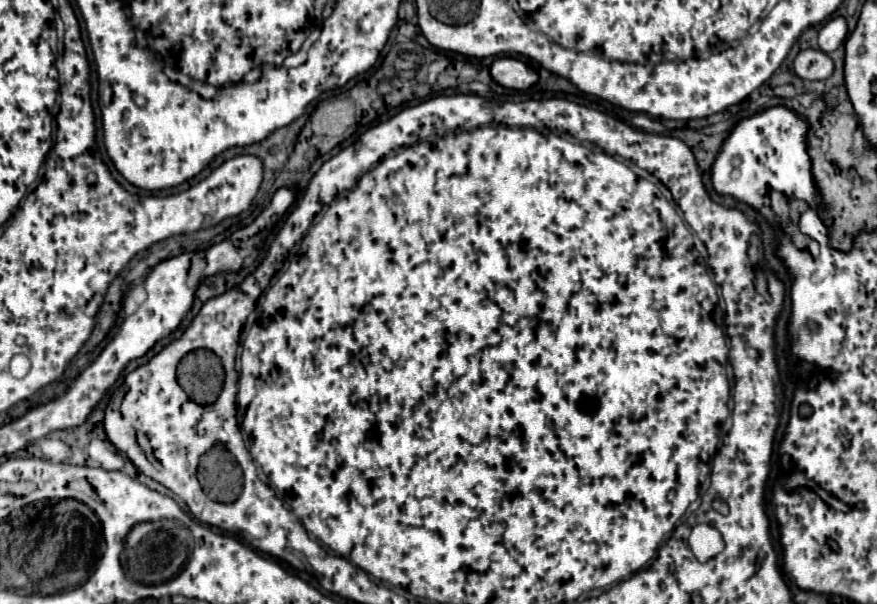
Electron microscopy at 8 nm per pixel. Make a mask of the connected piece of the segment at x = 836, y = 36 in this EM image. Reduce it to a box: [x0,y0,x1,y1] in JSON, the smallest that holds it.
[819,17,847,53]

